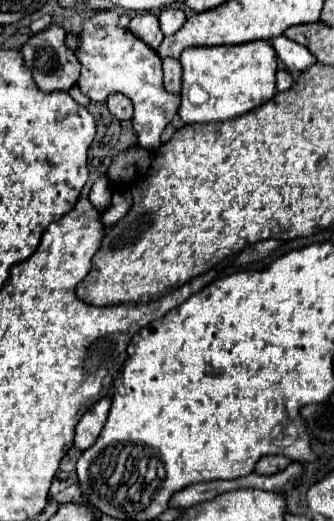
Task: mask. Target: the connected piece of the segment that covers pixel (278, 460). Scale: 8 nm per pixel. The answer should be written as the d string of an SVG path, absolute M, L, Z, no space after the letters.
M267 455L257 463L255 471L261 475L273 475L273 473L279 473L281 469L285 469L289 463L291 463L291 459L287 459L285 455Z

